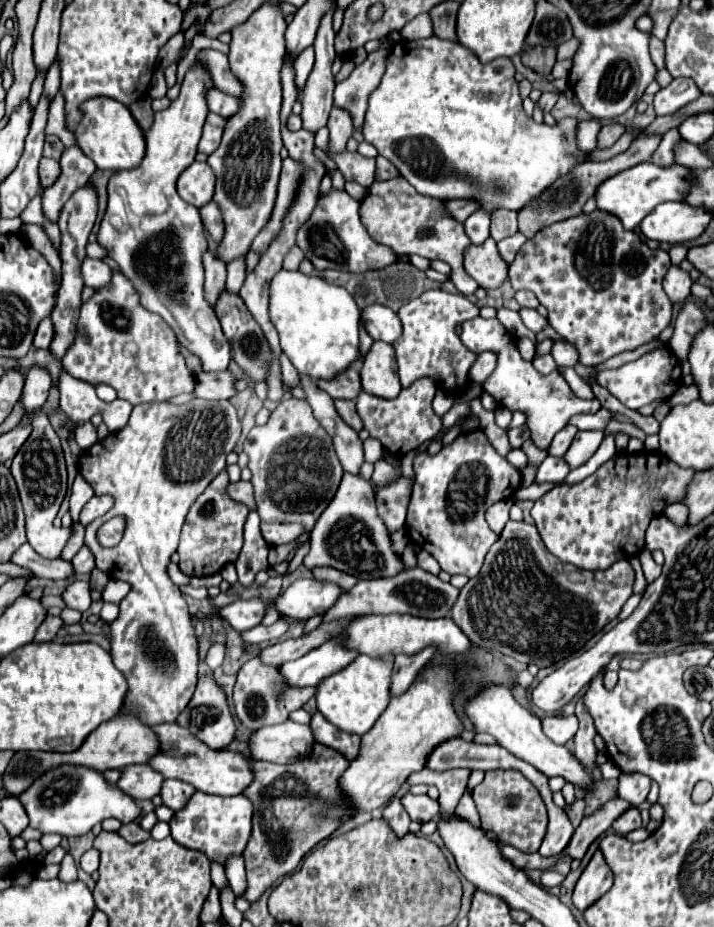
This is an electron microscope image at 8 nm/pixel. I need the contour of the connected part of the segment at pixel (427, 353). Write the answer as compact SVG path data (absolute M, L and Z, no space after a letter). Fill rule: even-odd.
M441 289L427 291L417 299L409 301L397 311L403 323L403 335L393 343L399 379L403 387L409 387L413 381L421 377L429 377L439 389L459 395L469 385L469 371L477 361L477 353L471 353L461 339L457 337L457 327L463 321L475 319L479 315L479 307L473 305L465 295L453 295Z

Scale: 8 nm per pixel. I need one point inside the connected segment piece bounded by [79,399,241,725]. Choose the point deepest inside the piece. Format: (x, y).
(154, 468)

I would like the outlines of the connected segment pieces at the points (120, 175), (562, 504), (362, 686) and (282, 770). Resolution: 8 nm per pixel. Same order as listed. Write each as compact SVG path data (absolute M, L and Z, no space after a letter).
M195 63L181 83L179 97L165 111L155 113L153 127L145 133L147 151L141 165L137 169L115 171L109 179L109 203L97 243L133 283L141 305L161 315L175 331L179 343L203 361L203 371L225 371L231 361L229 341L203 297L203 251L209 249L207 237L199 209L185 203L175 189L177 177L195 159L201 129L209 113L205 91L211 83L205 67Z
M615 453L593 475L575 485L557 485L535 501L531 517L539 529L545 547L563 563L575 565L583 571L603 571L619 559L633 559L645 547L645 531L653 517L659 517L669 505L683 499L695 471L687 471L671 463L663 453Z
M357 655L347 667L337 671L335 675L323 679L317 685L317 709L341 731L363 735L367 733L377 717L389 705L389 677L393 669L393 657L371 659L367 655Z
M313 743L309 755L289 765L251 759L251 773L255 779L243 795L251 799L255 813L251 839L245 851L247 889L241 895L243 899L251 903L257 901L267 887L281 875L291 873L311 847L327 839L347 819L349 813L343 811L343 801L337 789L337 779L347 767L349 759L343 753L319 743Z

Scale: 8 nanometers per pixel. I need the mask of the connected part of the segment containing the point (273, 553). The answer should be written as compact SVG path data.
M309 531L307 533L301 533L295 541L291 541L291 543L287 543L287 545L279 545L279 547L273 547L271 551L269 551L269 565L277 565L277 563L283 563L285 559L287 559L287 555L295 549L295 547L299 547L301 543L305 543L309 539Z

